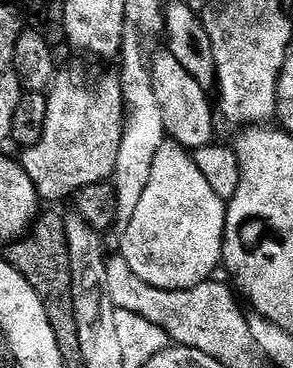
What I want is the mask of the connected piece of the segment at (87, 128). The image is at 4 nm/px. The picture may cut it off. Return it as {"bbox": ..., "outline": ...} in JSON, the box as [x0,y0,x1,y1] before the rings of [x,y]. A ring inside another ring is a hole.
{"bbox":[19,69,125,203],"outline":[[[62,69],[57,77],[53,79],[51,89],[47,94],[47,128],[43,128],[43,140],[39,140],[39,144],[28,147],[24,151],[25,155],[20,155],[19,161],[21,166],[27,172],[27,176],[31,176],[31,180],[37,189],[37,197],[42,203],[45,202],[61,202],[64,198],[72,199],[77,191],[81,190],[87,184],[99,184],[100,182],[109,182],[115,172],[115,166],[119,160],[120,144],[123,140],[123,132],[125,131],[125,101],[123,100],[123,92],[121,91],[120,77],[105,78],[97,87],[93,87],[89,83],[89,78],[81,70],[65,70]]]}

